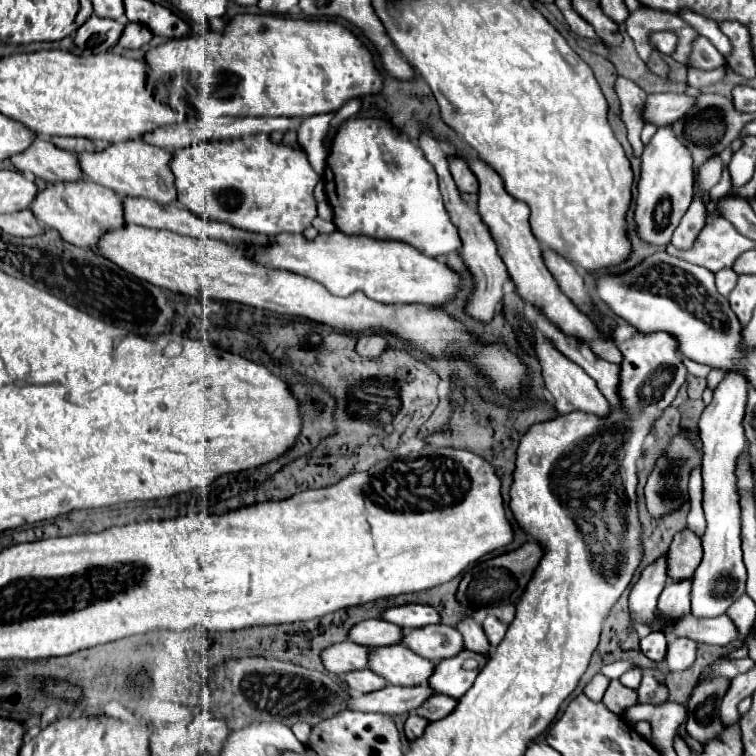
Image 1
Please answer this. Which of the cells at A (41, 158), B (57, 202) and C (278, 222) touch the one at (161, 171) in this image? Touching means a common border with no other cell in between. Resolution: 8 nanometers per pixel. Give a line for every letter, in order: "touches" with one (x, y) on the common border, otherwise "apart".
A: touches (79, 167)
B: touches (103, 185)
C: touches (173, 177)

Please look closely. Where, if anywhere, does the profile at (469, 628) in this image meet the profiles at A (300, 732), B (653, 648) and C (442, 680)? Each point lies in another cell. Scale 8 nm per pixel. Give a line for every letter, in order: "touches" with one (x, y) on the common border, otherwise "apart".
A: apart
B: apart
C: touches (476, 652)

